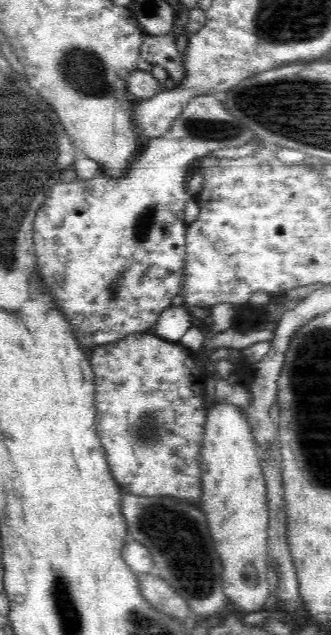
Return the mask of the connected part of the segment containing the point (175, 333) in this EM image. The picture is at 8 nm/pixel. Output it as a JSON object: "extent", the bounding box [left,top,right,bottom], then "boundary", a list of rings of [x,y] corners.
{"extent":[152,305,192,342],"boundary":[[[186,305],[178,307],[169,306],[158,317],[152,328],[154,335],[163,338],[167,342],[180,342],[184,333],[192,326],[191,311]]]}

